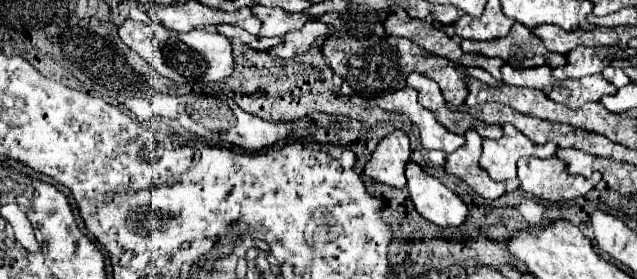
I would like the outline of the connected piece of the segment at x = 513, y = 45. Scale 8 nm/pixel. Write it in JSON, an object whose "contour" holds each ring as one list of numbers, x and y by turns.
{"contour":[[519,22,513,24,511,32,505,38,495,38,489,42,473,42,463,40,461,42,463,52,469,54,483,54,483,56,497,56,511,64,513,68,533,68,533,66,549,66,557,68,563,66,567,60,563,54,549,52,545,44,529,30,527,26,521,26]]}

